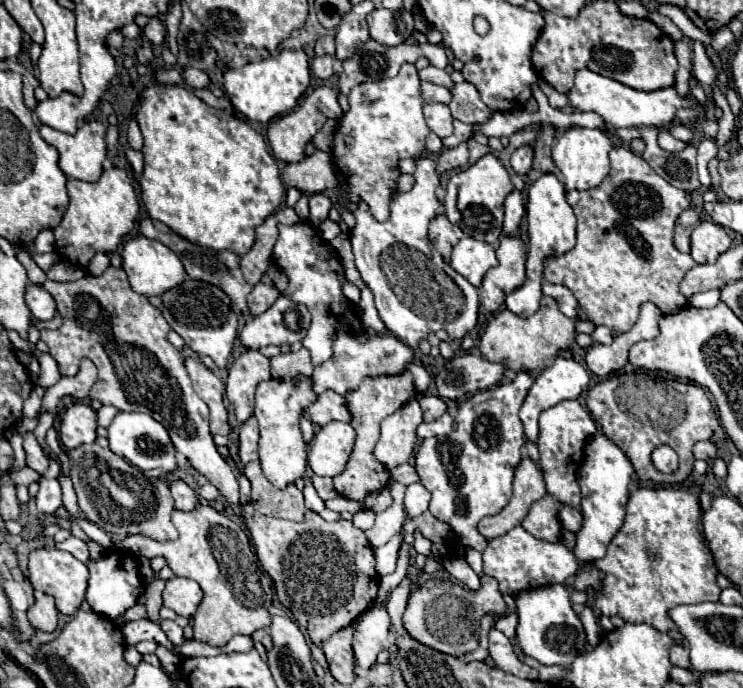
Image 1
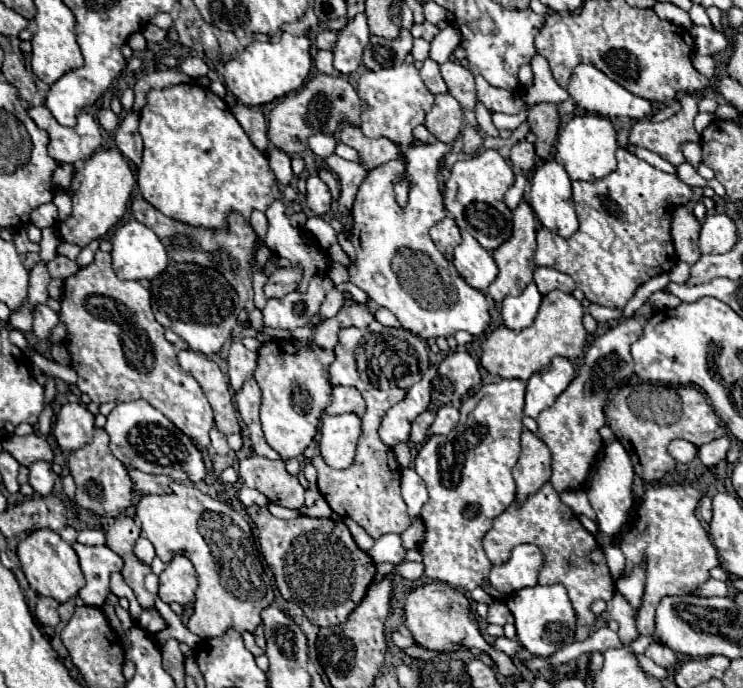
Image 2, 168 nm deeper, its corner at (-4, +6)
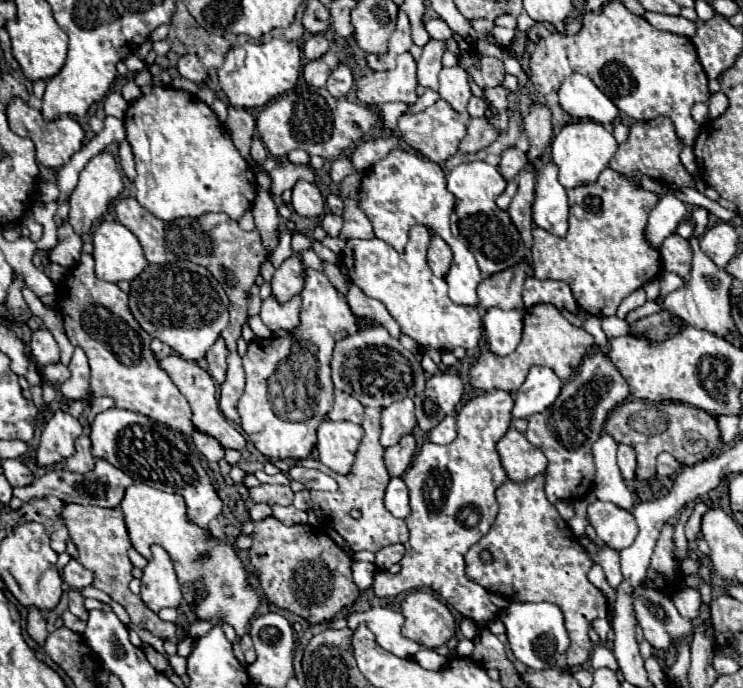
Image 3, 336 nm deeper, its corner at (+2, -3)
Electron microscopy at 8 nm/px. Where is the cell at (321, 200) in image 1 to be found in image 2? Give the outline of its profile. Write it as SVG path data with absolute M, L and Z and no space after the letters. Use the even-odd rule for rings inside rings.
M308 176L306 178L306 206L314 214L322 216L330 210L330 204L332 204L332 196L330 196L328 186L318 176Z

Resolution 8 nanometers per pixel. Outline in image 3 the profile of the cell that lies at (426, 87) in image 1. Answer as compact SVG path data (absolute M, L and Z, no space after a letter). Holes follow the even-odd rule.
M432 39L430 43L424 45L422 57L418 59L418 83L422 87L438 91L438 73L442 69L442 63L440 63L442 53L444 53L444 43L438 39Z

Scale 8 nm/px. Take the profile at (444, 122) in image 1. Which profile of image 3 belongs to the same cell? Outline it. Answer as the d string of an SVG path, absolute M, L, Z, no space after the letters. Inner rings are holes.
M436 101L432 107L416 113L416 115L402 115L398 119L398 131L404 143L408 143L412 149L422 153L426 159L438 163L450 159L458 151L458 143L466 135L466 125L460 113L456 113L446 101Z

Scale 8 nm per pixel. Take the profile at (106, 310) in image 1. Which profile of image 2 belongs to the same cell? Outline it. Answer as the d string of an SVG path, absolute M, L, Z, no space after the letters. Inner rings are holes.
M98 250L88 266L80 268L74 276L64 280L60 320L66 324L66 346L72 354L72 368L78 372L76 386L82 394L88 394L90 400L96 404L104 404L110 400L130 402L142 398L150 406L160 410L198 446L210 446L208 432L214 424L214 418L200 384L180 368L176 360L176 350L164 338L164 328L156 322L150 310L150 292L136 280L120 280L112 270L110 254Z

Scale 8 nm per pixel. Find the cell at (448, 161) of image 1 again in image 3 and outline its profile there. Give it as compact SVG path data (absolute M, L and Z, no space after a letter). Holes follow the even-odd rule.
M498 113L498 117L492 117L492 121L486 121L484 117L480 119L468 119L466 123L466 137L460 141L460 153L470 155L478 153L484 147L488 147L496 137L498 131L508 127L508 113Z

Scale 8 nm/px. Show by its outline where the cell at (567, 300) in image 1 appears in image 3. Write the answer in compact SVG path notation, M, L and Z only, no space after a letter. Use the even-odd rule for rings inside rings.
M528 277L522 297L524 297L526 309L530 309L536 303L552 303L560 309L568 309L570 313L578 311L578 303L574 301L570 287L564 281L546 279L546 281L538 283L536 277Z

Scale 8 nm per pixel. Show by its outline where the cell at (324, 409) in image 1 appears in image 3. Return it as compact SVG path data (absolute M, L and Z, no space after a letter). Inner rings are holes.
M336 393L334 395L334 407L328 413L332 421L352 421L352 423L362 423L364 407L350 395L346 393Z

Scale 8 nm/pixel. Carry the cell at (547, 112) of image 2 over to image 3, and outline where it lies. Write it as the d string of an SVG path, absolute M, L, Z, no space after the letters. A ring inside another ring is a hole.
M534 103L530 113L524 117L524 133L530 141L528 159L534 163L550 145L552 141L552 123L550 123L550 109L544 105Z

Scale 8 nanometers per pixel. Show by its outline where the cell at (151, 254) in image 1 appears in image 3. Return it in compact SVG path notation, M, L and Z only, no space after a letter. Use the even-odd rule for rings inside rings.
M102 221L94 231L96 275L102 281L134 281L146 267L138 237L116 221Z

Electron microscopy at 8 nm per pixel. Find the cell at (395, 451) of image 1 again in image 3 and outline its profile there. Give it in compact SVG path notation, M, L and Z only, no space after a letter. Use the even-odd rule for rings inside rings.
M410 397L402 401L394 401L390 407L382 411L382 433L380 433L380 445L390 447L400 441L402 435L410 433L416 425L414 415L414 401Z

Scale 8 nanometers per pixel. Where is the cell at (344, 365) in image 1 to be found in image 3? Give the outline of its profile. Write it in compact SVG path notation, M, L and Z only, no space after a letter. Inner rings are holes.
M378 325L348 335L336 343L332 357L332 383L336 389L356 397L362 405L388 407L394 401L422 393L426 377L416 357L406 351L398 339L392 339L382 325Z

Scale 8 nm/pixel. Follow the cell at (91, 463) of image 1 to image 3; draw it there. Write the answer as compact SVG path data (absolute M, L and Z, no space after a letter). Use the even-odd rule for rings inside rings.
M86 435L78 437L76 439L76 453L66 459L66 471L72 471L72 473L88 473L94 469L94 455L92 455L92 443Z

